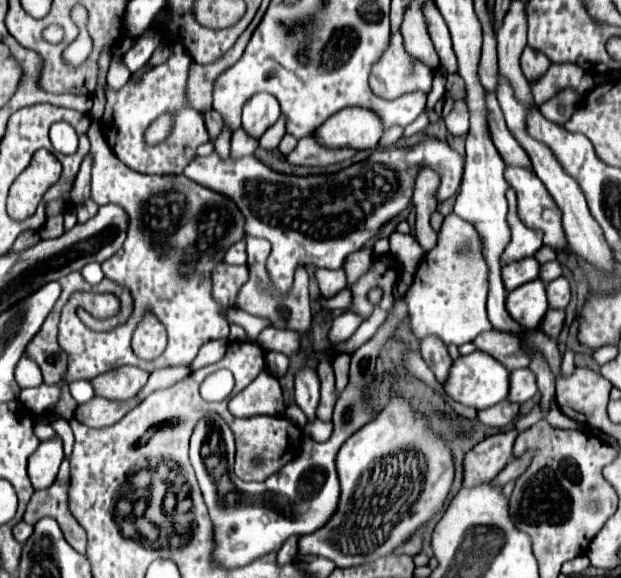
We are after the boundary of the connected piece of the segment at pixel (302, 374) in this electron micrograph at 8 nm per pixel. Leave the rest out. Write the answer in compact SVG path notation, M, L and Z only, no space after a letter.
M302 365L294 375L294 399L296 405L306 413L308 421L316 419L318 375L310 365Z

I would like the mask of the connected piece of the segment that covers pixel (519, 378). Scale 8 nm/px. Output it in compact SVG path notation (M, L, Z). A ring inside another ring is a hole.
M518 369L510 373L510 395L508 399L512 403L524 403L536 395L536 383L534 373L530 369Z

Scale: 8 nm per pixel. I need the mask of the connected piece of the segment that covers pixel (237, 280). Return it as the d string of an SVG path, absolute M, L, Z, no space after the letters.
M226 261L218 263L212 273L214 301L218 301L220 305L226 305L226 307L234 307L236 297L238 297L238 287L242 287L242 283L246 283L246 279L248 279L246 265L232 267Z

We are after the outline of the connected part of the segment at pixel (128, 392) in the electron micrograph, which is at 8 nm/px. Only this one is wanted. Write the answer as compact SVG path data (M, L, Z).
M118 367L94 377L90 383L96 397L126 401L132 399L148 381L148 373L140 367Z

